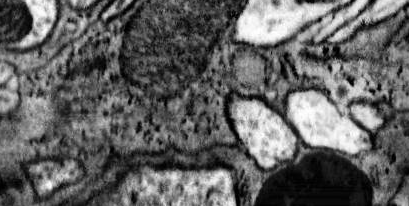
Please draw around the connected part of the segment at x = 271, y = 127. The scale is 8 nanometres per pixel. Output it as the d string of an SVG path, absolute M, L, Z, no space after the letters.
M237 94L231 96L229 100L229 116L235 122L235 134L239 142L243 144L245 152L257 162L261 170L273 170L275 166L283 162L291 162L297 154L299 146L299 136L295 130L287 124L283 114L273 110L265 100L261 98L239 98Z

